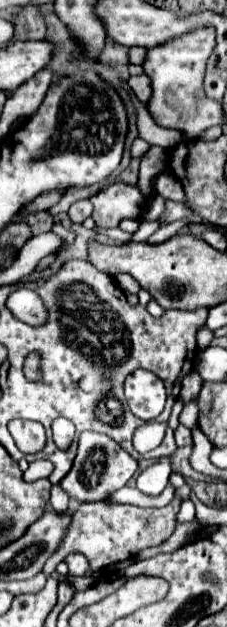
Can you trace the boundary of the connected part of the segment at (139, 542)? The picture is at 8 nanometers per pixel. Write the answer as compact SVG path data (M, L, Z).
M174 497L166 507L160 509L142 509L136 505L126 503L110 503L110 501L92 501L82 503L78 511L74 513L74 521L66 533L66 541L62 541L60 549L46 561L44 575L52 575L56 571L56 565L68 555L68 553L84 553L92 565L92 569L102 569L106 565L114 565L124 559L136 557L142 549L160 545L166 541L174 527L176 527L176 513L180 509L180 499Z

